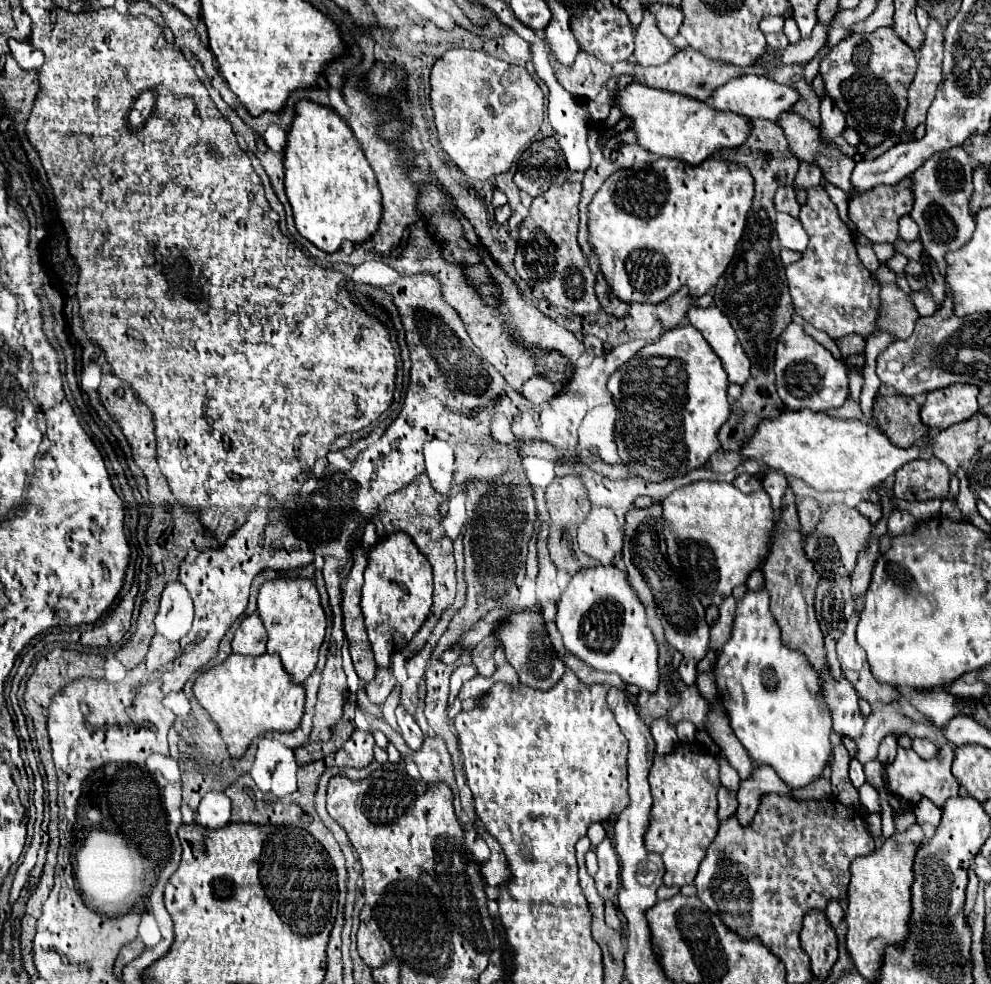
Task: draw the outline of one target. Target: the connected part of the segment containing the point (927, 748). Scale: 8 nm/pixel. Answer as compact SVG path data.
M913 738L911 742L911 748L921 756L921 758L933 758L933 754L937 754L937 746L929 740L923 740L923 738Z

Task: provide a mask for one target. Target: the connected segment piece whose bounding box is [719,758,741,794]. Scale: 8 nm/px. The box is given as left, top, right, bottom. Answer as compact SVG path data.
M725 758L725 762L721 762L719 766L721 766L721 784L723 784L727 790L731 790L733 794L737 794L739 782L741 782L741 780L737 778L737 772L733 770L733 766L727 764L727 758Z

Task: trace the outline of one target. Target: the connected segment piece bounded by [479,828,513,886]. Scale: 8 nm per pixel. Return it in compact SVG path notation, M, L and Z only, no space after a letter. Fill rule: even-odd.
M479 828L479 834L487 842L487 846L491 848L491 858L485 864L481 864L481 872L483 872L489 886L503 886L505 882L509 882L513 878L513 874L507 866L507 858L503 854L499 842L489 832Z

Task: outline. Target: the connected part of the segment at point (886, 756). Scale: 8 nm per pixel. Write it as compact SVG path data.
M889 736L881 742L879 746L879 762L881 764L891 764L895 758L895 750L897 750L897 738Z

